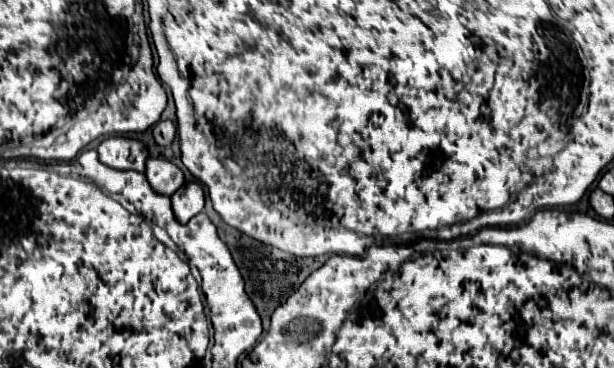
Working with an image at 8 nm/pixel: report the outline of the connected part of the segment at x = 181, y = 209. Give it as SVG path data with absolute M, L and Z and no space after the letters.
M185 183L171 197L173 215L179 223L187 223L191 217L201 213L203 205L205 205L205 193L199 183Z

